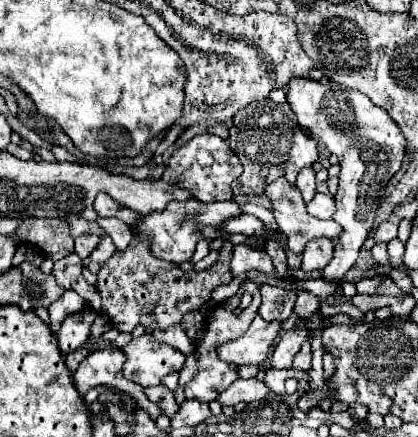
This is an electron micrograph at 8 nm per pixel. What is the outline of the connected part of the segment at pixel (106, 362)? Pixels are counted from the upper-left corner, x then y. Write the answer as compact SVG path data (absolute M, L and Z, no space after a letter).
M105 348L105 350L97 350L91 352L77 368L77 372L73 374L75 378L75 386L77 392L81 396L85 396L91 388L97 386L115 386L119 390L131 392L131 396L139 402L139 406L149 412L151 418L159 416L159 408L147 400L147 396L143 394L143 388L131 380L127 380L123 376L123 362L125 362L125 354L119 348Z

